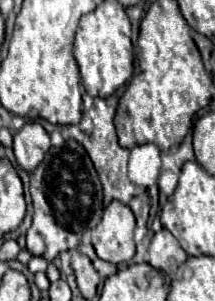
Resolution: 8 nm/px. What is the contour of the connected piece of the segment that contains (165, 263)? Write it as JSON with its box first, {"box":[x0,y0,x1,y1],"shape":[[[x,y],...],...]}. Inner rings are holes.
{"box":[144,229,187,273],"shape":[[[165,229],[153,235],[148,247],[148,256],[149,259],[144,259],[145,263],[153,265],[163,273],[173,273],[187,259],[187,253],[181,249],[177,239]]]}

